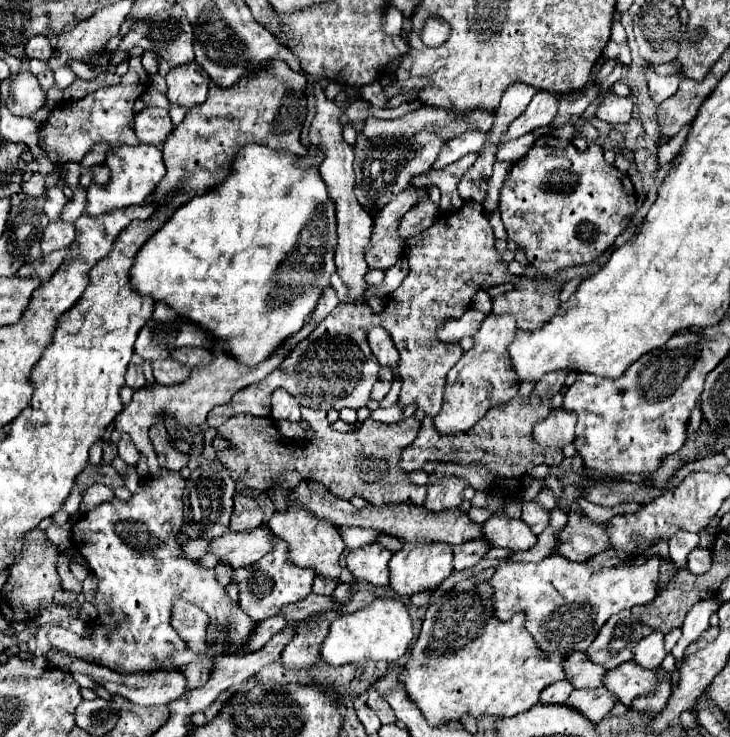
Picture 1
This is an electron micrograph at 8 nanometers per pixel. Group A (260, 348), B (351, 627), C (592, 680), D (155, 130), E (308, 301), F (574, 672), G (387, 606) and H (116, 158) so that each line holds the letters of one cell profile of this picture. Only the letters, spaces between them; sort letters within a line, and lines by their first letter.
A E
B G
C F
D
H

